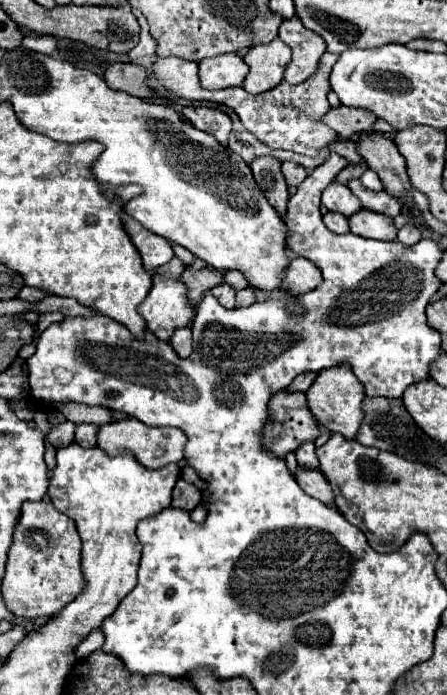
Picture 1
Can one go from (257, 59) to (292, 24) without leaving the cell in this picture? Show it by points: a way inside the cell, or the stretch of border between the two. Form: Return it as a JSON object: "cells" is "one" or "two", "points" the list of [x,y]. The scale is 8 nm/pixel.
{"cells":"two","points":[[278,36],[281,38],[281,41],[284,41],[291,48],[292,51],[291,63],[289,63],[289,66],[285,71],[284,80]]}

